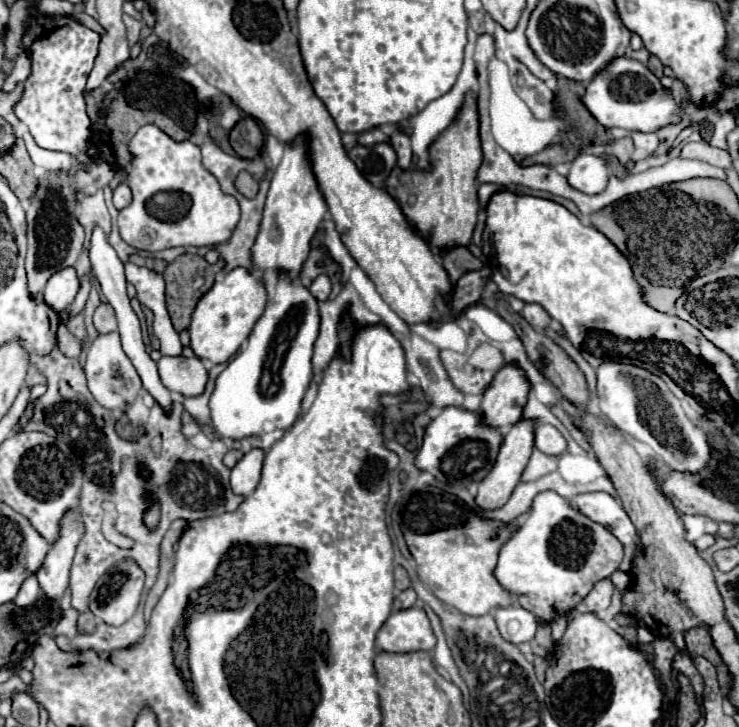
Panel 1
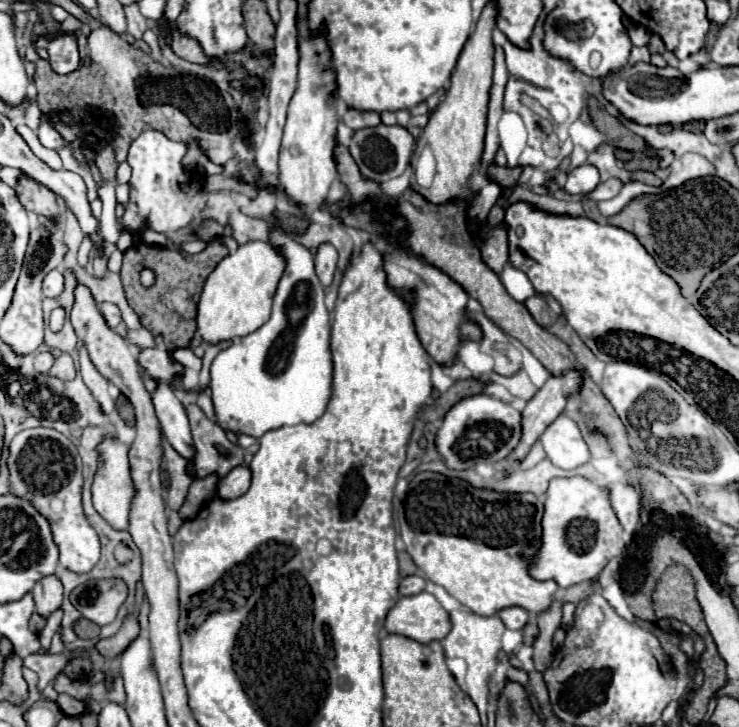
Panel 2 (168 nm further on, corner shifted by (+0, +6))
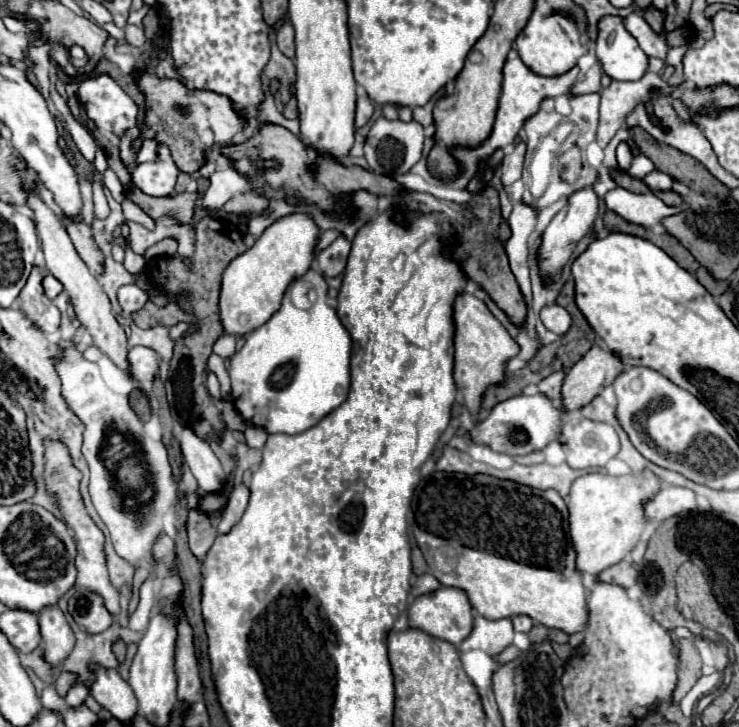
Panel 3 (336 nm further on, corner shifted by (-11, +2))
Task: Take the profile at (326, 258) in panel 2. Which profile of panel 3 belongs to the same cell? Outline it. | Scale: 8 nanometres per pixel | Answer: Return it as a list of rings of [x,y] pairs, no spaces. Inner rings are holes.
[[[339,235],[327,249],[317,253],[317,265],[319,271],[325,277],[337,277],[343,273],[347,265],[347,255],[351,251],[351,243],[347,241],[345,235]]]

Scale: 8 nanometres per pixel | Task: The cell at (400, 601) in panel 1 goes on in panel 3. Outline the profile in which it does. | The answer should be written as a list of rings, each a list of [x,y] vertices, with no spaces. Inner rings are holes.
[[[423,573],[423,575],[419,575],[419,577],[415,579],[415,585],[413,585],[413,589],[411,589],[411,595],[413,595],[413,597],[419,597],[419,595],[431,593],[431,591],[435,591],[435,589],[439,589],[439,587],[441,587],[441,583],[439,583],[431,573]]]

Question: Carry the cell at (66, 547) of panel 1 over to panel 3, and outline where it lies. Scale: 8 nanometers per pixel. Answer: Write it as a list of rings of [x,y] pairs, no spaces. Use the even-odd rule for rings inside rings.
[[[55,605],[43,609],[37,617],[41,627],[41,639],[43,639],[43,659],[51,667],[59,667],[75,645],[73,629],[69,627],[61,609],[57,609]]]

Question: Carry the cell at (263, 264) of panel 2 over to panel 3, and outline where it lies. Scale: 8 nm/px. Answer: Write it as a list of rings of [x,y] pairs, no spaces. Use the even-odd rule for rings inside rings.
[[[291,213],[269,225],[251,249],[235,257],[225,269],[221,285],[219,307],[225,333],[245,335],[263,325],[279,309],[289,283],[311,269],[317,241],[319,227],[315,219],[307,213]]]

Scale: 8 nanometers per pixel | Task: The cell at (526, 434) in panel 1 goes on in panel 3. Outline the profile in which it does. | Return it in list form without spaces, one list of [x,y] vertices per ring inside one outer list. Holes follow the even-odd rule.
[[[593,345],[581,361],[577,361],[563,381],[563,405],[579,409],[609,387],[623,371],[623,363],[617,353]]]

